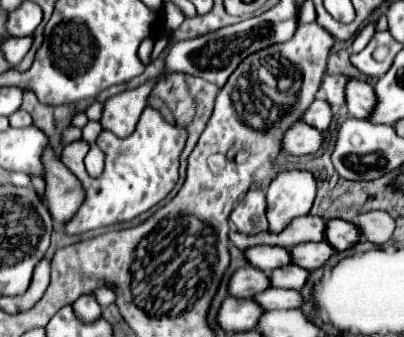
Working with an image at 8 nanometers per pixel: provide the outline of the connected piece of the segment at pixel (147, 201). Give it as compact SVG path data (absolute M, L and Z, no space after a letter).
M145 107L141 121L131 137L119 139L105 129L99 133L95 145L105 153L105 169L99 177L91 177L83 163L83 157L89 151L89 143L83 139L69 143L61 153L61 161L81 181L85 189L85 199L79 211L63 225L63 233L81 235L91 229L131 221L137 215L155 207L159 201L163 201L173 191L179 179L179 157L181 151L185 149L185 141L187 141L185 127L171 125L169 121L163 119L163 115L157 109Z

